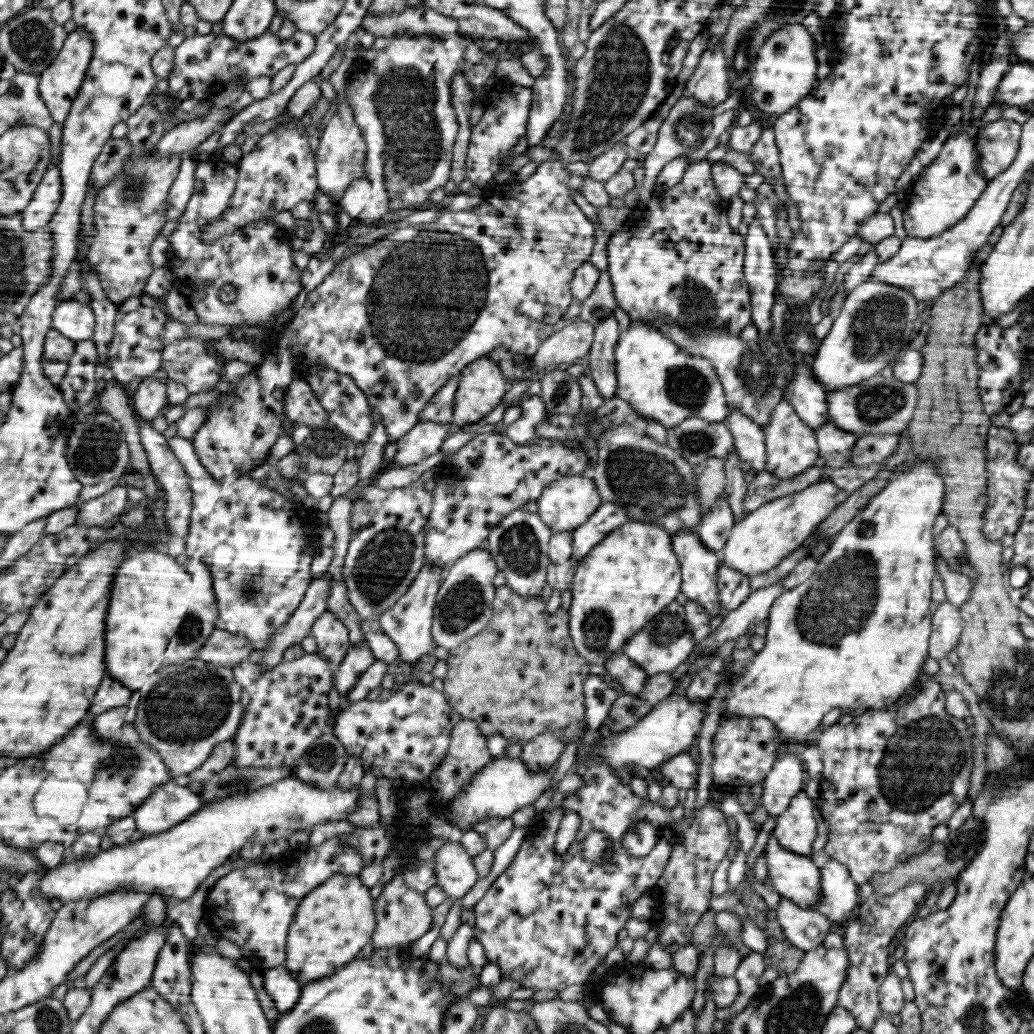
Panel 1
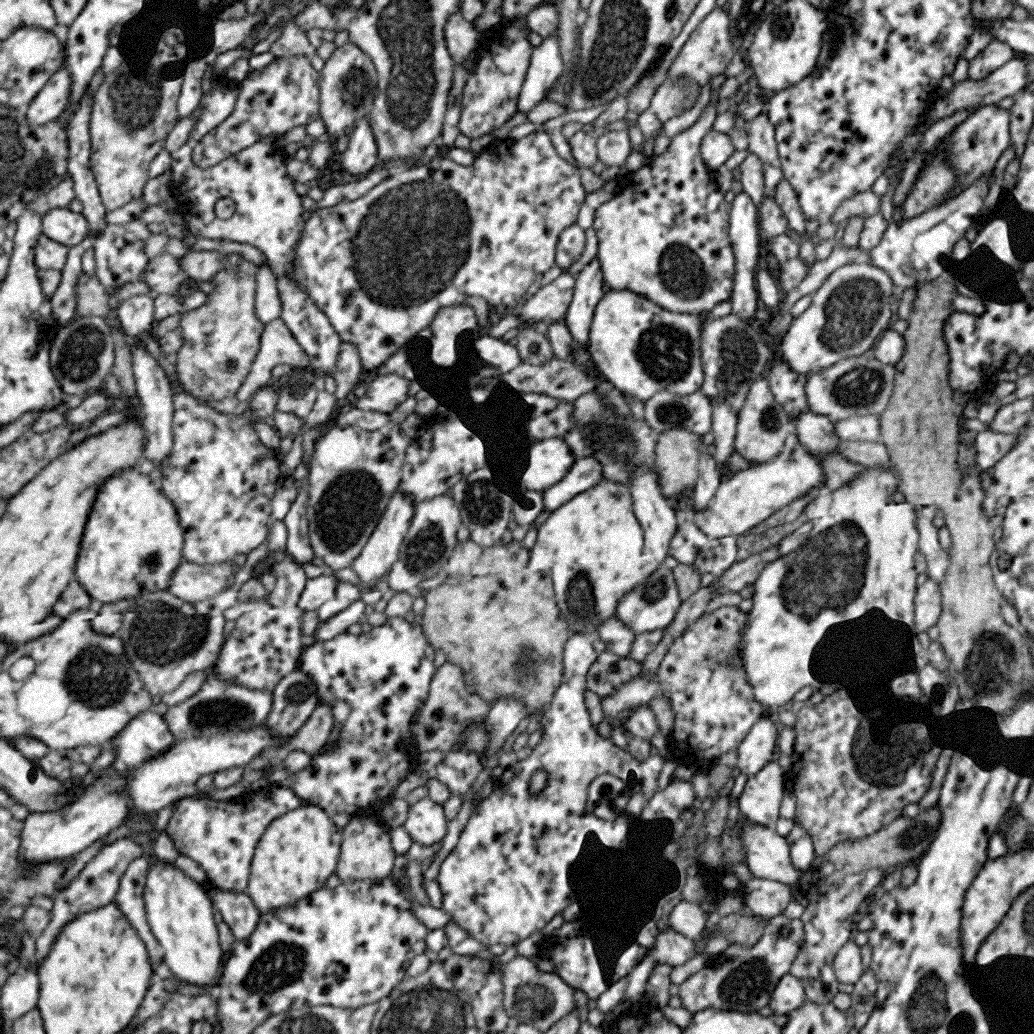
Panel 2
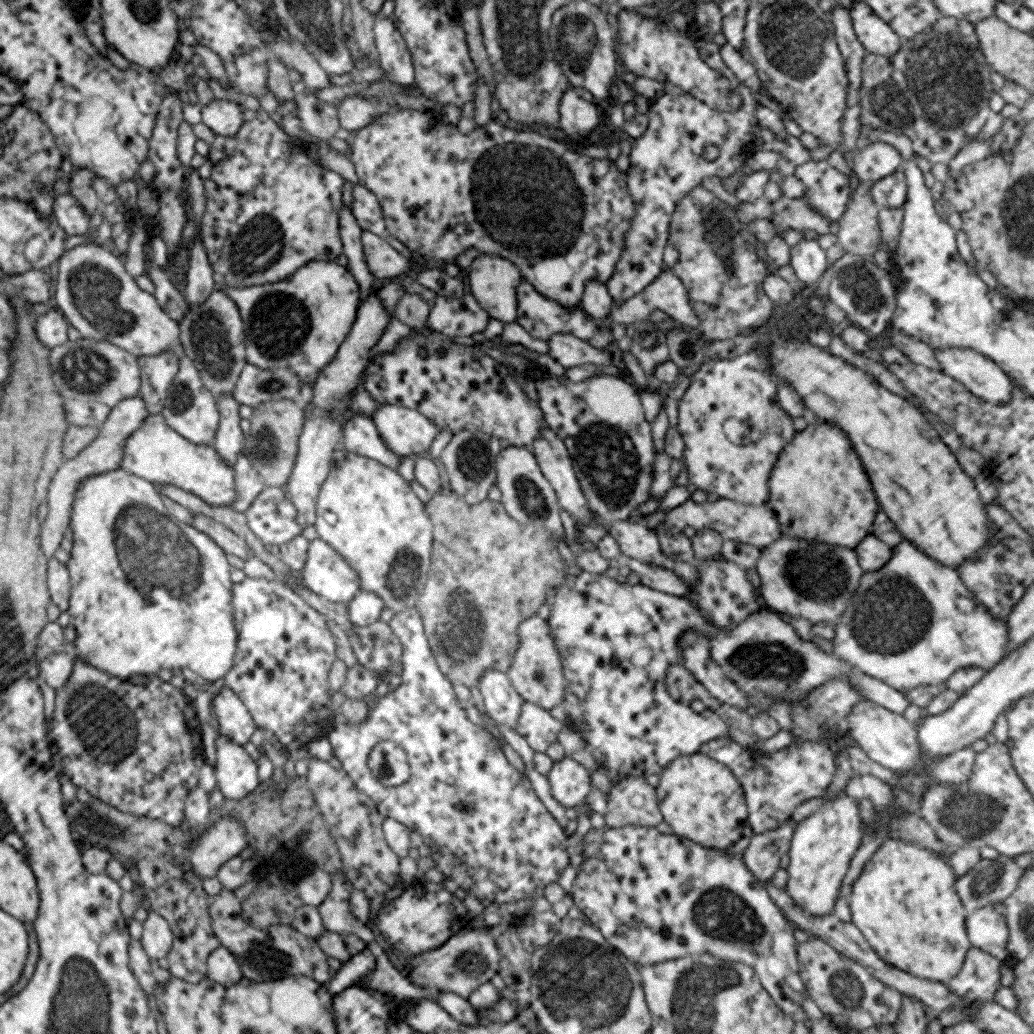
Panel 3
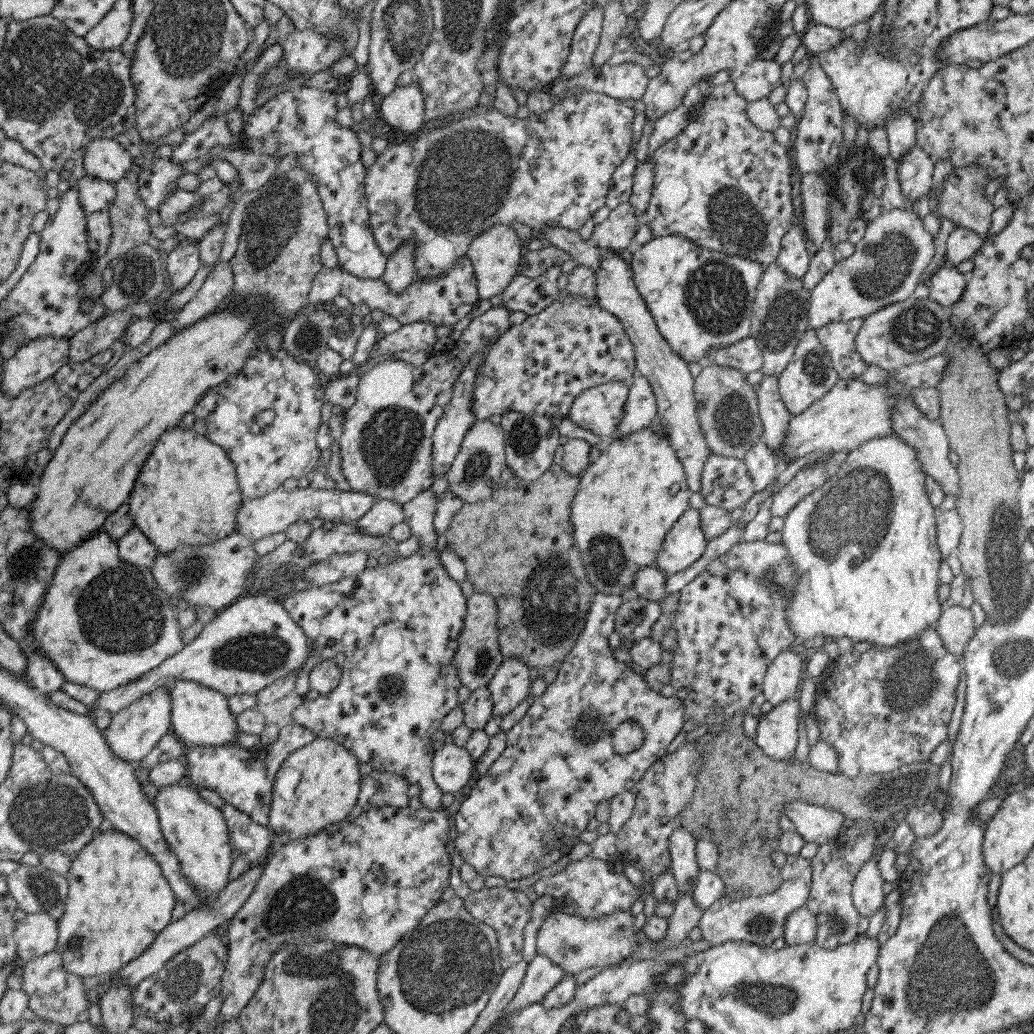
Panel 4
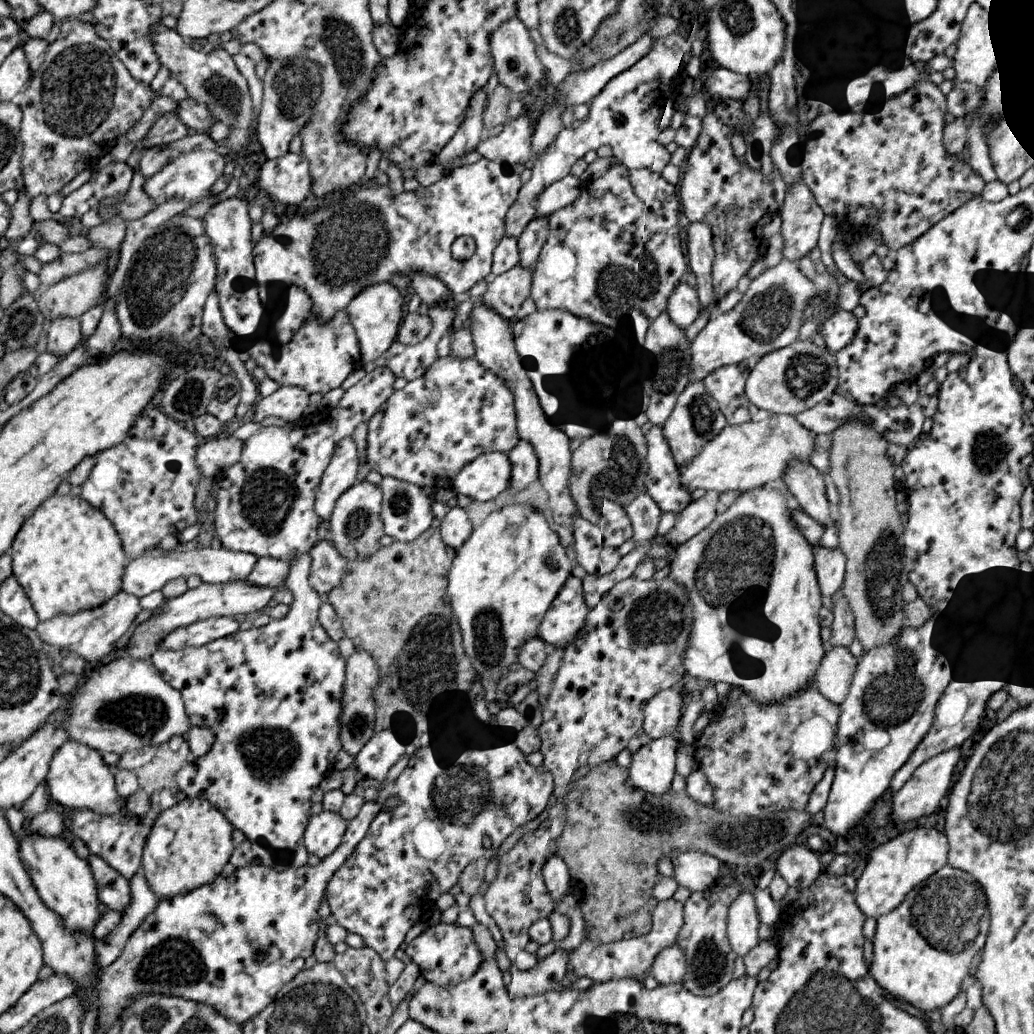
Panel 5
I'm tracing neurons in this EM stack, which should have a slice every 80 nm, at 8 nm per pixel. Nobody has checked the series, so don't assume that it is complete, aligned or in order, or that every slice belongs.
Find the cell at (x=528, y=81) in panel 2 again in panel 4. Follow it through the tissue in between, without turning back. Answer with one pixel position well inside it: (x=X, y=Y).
(x=587, y=34)

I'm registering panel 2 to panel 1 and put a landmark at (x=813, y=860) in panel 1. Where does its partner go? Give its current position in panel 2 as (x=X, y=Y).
(x=780, y=829)

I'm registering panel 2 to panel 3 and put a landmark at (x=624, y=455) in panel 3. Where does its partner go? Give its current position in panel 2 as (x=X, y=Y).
(x=329, y=505)

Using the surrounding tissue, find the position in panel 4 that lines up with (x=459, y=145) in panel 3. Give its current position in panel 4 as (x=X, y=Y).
(x=526, y=122)

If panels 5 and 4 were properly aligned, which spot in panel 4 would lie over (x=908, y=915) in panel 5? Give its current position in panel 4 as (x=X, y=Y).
(x=1032, y=870)

